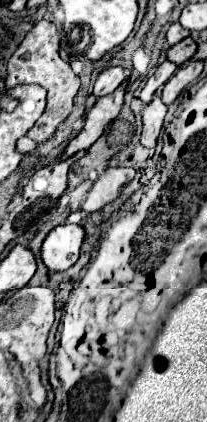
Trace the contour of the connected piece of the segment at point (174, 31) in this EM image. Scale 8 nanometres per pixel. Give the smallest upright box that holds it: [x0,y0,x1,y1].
[167,22,191,46]

